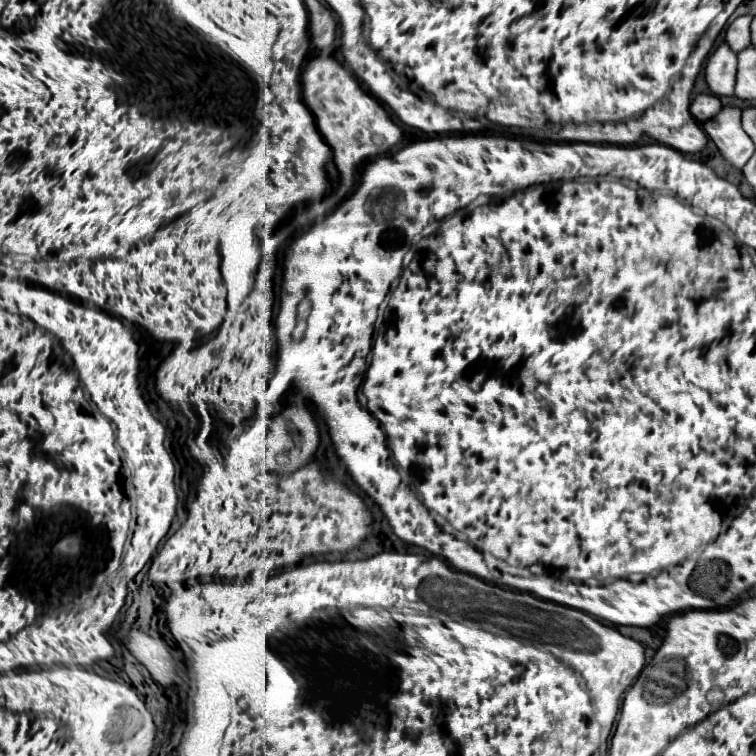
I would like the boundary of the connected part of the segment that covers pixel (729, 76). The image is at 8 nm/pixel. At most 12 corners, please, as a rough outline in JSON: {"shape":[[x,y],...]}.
{"shape":[[722,42],[706,64],[712,94],[732,96],[738,54]]}

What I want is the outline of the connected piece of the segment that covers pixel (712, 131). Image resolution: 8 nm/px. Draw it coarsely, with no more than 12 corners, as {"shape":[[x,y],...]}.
{"shape":[[724,106],[702,128],[732,166],[754,154],[740,108]]}

